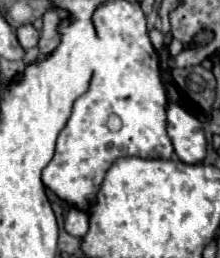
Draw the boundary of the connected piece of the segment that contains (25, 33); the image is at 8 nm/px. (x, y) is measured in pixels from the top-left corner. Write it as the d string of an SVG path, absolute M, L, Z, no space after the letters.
M23 25L23 27L19 27L17 31L17 39L19 39L19 43L21 43L21 47L23 49L31 49L31 47L35 47L37 43L39 43L39 31L33 27L33 25Z

